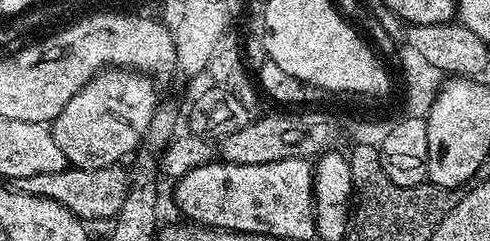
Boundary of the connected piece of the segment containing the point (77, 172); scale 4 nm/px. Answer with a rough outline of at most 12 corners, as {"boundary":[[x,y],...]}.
{"boundary":[[121,164],[48,171],[25,192],[83,222],[118,216],[130,186]]}

